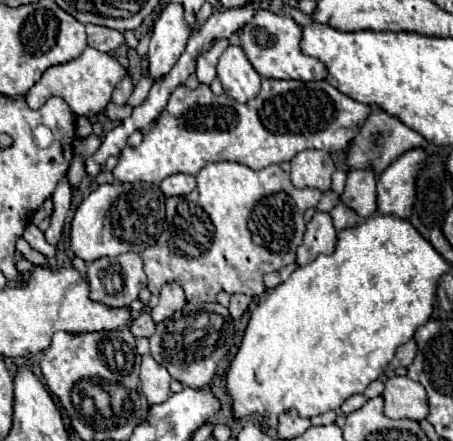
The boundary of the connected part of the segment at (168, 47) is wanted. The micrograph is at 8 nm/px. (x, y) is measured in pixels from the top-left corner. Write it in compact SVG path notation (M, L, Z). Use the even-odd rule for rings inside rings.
M167 4L155 22L149 44L149 74L153 82L159 82L163 74L171 72L171 66L181 58L191 30L183 20L183 8L179 4Z

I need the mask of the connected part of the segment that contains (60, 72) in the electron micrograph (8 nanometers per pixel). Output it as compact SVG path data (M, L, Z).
M85 48L79 58L71 60L71 62L67 62L67 64L59 64L59 66L49 68L49 70L41 76L41 80L27 92L25 100L27 100L29 108L39 110L39 108L47 102L47 98L57 96L57 98L63 98L63 100L69 104L71 112L73 112L77 118L81 118L81 116L95 118L95 116L99 116L99 114L107 108L107 104L109 104L109 100L111 100L113 88L115 88L125 76L127 76L127 70L125 70L125 66L123 66L117 58L113 58L111 54L99 52L99 50L95 50L95 48Z

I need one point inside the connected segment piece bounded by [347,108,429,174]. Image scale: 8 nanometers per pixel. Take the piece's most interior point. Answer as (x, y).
(382, 139)

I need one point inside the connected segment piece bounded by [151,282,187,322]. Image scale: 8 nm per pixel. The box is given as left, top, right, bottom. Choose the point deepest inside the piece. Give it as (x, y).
(171, 298)

